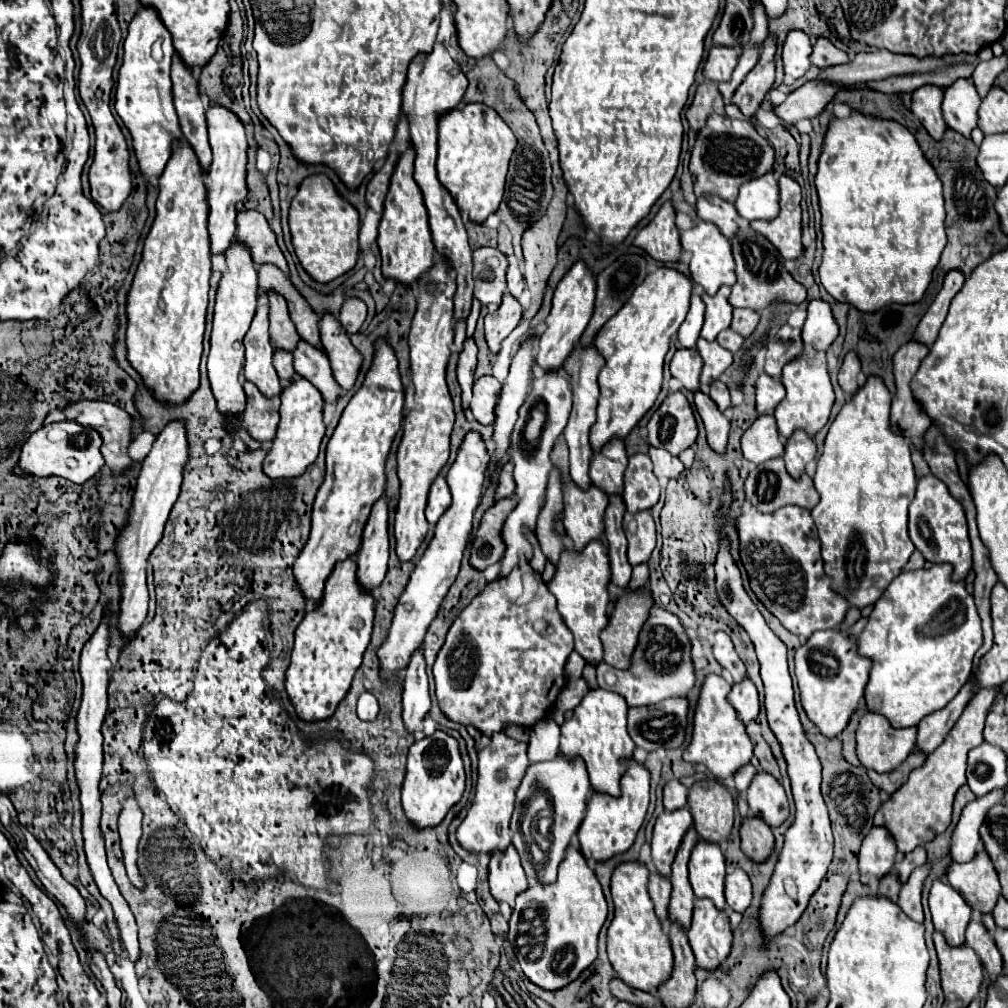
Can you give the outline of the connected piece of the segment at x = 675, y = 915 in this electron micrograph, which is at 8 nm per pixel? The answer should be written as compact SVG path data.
M691 828L683 842L681 848L675 856L673 862L673 872L671 872L671 884L673 884L673 894L671 894L671 904L669 904L669 922L679 924L683 930L687 930L691 926L691 916L693 916L693 888L689 884L689 876L687 876L687 862L689 862L689 854L693 850L693 846L697 844L697 834Z

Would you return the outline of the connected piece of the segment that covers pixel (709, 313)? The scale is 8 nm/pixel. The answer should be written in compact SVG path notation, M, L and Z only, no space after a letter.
M723 286L715 296L709 296L707 292L701 292L701 298L705 302L705 324L701 330L701 336L705 340L715 340L717 334L731 324L731 312L733 306L727 302L731 288Z

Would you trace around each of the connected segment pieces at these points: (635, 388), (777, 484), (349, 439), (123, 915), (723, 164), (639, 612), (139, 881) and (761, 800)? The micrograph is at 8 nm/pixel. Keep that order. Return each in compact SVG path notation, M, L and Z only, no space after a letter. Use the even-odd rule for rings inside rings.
M657 268L631 294L629 302L603 326L595 338L599 354L605 358L599 370L599 406L597 422L591 428L591 448L601 452L611 438L625 440L647 410L655 404L663 382L663 358L681 320L687 316L691 298L691 280L673 268Z
M773 458L769 462L763 462L759 466L755 466L747 480L745 480L745 494L747 494L747 500L759 510L759 512L775 512L787 504L797 504L801 508L807 508L807 510L813 510L819 502L819 494L813 486L813 480L803 474L801 478L791 478L785 470L785 464L783 464L783 458Z
M379 340L373 366L365 376L361 390L345 408L339 426L327 444L327 472L315 496L311 534L293 566L295 582L307 602L319 604L325 580L333 572L335 564L353 558L361 548L361 536L371 508L385 492L385 460L391 450L391 442L401 428L403 402L405 392L395 352L385 340Z
M103 618L101 626L93 634L93 638L85 644L81 652L81 662L79 662L79 672L83 678L83 698L81 698L81 708L77 712L77 734L79 742L75 746L75 780L79 786L79 800L81 800L81 812L83 812L83 840L85 840L85 854L87 854L87 864L93 876L95 886L99 888L101 896L109 900L115 922L119 928L119 940L123 942L131 962L135 964L141 956L139 942L137 942L137 924L135 918L119 894L119 888L111 876L111 870L107 866L105 858L105 840L101 832L101 792L99 792L99 780L101 780L101 768L103 768L103 736L101 736L101 724L105 720L107 712L107 684L109 684L109 670L111 670L111 660L107 658L107 644L109 644L109 630L107 630L107 618Z
M711 116L711 120L707 120L707 124L697 132L697 142L691 152L689 170L695 180L695 196L715 194L727 202L735 202L739 186L769 172L773 160L775 154L769 140L761 136L749 120Z
M625 588L623 596L617 598L617 602L613 604L609 624L601 632L605 662L609 666L621 668L621 670L629 668L639 630L647 620L651 606L653 606L653 600L647 588L637 592L631 592L629 588Z
M127 798L123 802L123 810L119 814L119 834L121 834L121 850L123 850L123 862L127 868L127 876L131 884L139 890L145 888L145 880L137 866L137 846L141 840L141 818L143 812L135 798Z
M757 770L747 788L747 802L751 812L759 814L769 826L779 826L789 816L789 802L783 786L765 770Z

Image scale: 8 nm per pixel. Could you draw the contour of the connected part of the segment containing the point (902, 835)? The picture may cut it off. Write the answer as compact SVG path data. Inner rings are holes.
M981 688L967 708L963 710L961 718L953 726L953 730L947 734L945 742L927 756L925 764L919 770L913 770L909 780L895 792L891 798L881 804L881 808L875 814L875 826L883 826L891 838L897 844L897 850L907 854L913 848L931 842L937 834L945 832L951 824L951 804L955 798L955 792L965 784L965 768L967 768L967 752L983 742L983 726L989 706L995 700L995 690Z

